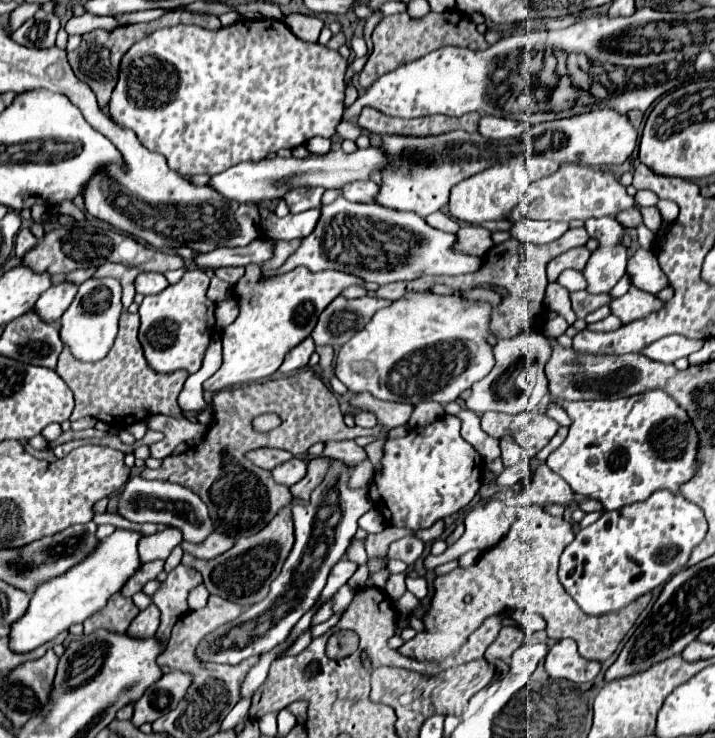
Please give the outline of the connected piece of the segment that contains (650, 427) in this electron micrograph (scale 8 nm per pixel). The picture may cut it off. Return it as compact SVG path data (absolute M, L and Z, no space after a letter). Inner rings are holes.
M647 390L641 396L617 400L581 400L573 402L573 406L577 406L577 410L569 414L573 424L569 428L565 444L561 444L547 458L547 466L559 474L575 494L599 500L603 504L603 510L619 510L627 504L647 500L657 490L679 494L681 484L695 476L699 462L697 430L687 412L663 390Z

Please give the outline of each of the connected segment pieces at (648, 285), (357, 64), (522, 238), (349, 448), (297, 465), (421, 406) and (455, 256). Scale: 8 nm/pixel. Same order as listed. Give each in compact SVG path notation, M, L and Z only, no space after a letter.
M639 248L627 262L627 274L635 288L657 294L667 286L667 276L661 272L659 262L651 250Z
M365 55L364 57L357 58L353 61L352 64L348 66L344 79L346 85L351 81L351 79L356 73L361 72L361 70L363 69L364 65L368 60L368 57L369 55Z
M519 220L511 228L511 236L519 242L531 244L549 244L561 238L569 230L567 222L549 222L549 220Z
M341 440L341 442L325 442L323 454L325 458L337 458L343 462L349 462L349 466L357 466L363 458L367 458L365 450L361 450L353 440Z
M293 458L285 464L279 464L275 470L273 470L273 478L275 482L283 484L283 486L293 486L297 484L301 478L305 478L307 474L307 462L299 460L299 458Z
M427 400L414 405L408 425L411 428L427 426L445 415L444 407L437 402Z
M337 198L331 204L321 208L321 218L315 232L301 240L301 246L295 254L291 254L285 264L277 270L263 270L261 278L271 278L277 274L285 274L297 266L307 266L313 272L319 270L341 270L353 276L359 276L363 282L375 282L379 286L391 282L405 282L415 280L419 276L459 276L477 272L483 266L483 256L469 256L459 250L453 250L457 242L457 234L447 234L437 228L431 228L423 218L413 212L397 212L397 210L383 210L383 206L375 204L353 204L345 198Z

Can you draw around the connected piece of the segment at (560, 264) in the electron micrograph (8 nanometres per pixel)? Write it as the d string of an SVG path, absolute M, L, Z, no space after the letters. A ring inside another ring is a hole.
M585 246L573 248L573 250L557 256L557 258L555 258L553 262L549 262L549 266L547 266L547 278L549 278L549 282L557 282L559 274L561 274L563 270L567 270L567 268L573 268L573 270L583 272L589 256L591 256L591 252L589 252Z

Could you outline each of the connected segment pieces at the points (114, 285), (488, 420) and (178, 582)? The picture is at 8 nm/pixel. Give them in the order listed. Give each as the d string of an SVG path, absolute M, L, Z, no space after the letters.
M89 278L79 286L73 304L61 316L61 340L71 348L73 356L83 362L95 362L105 358L117 336L117 324L121 314L121 284L117 278Z
M485 412L481 416L481 430L495 440L511 436L529 456L535 456L559 430L559 424L549 416L531 416L531 414L493 414Z
M179 564L175 570L167 574L165 584L157 588L157 592L151 596L153 604L161 610L161 626L157 630L157 638L167 644L173 622L177 622L187 608L187 596L189 592L201 584L201 574L197 574L195 568Z

